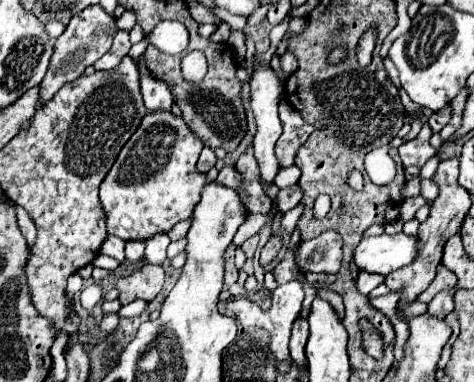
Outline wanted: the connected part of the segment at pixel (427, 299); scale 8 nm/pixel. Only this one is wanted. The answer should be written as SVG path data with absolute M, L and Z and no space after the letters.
M437 267L437 277L435 277L435 281L417 297L417 301L421 301L421 303L431 303L431 299L433 299L439 291L455 289L455 285L457 285L455 273L449 271L447 267Z

